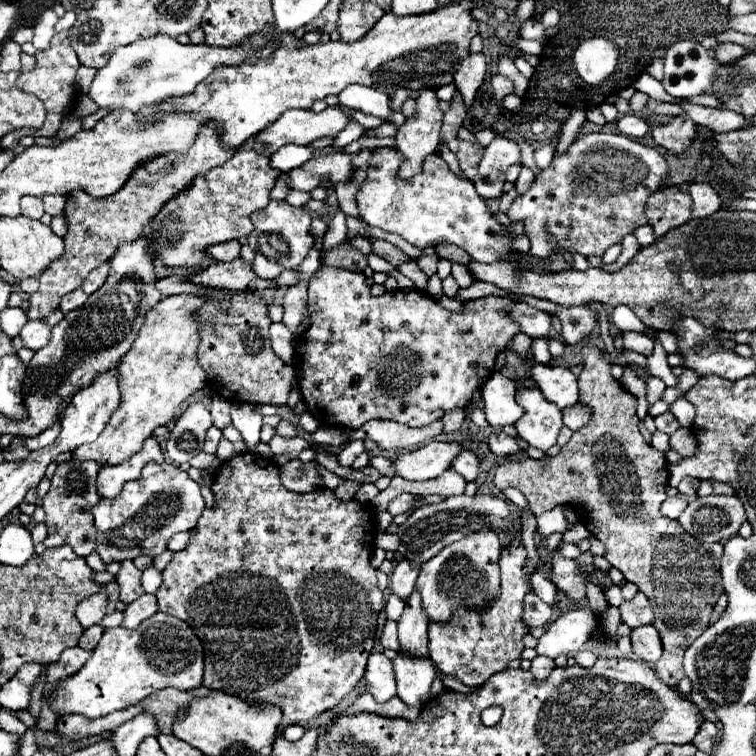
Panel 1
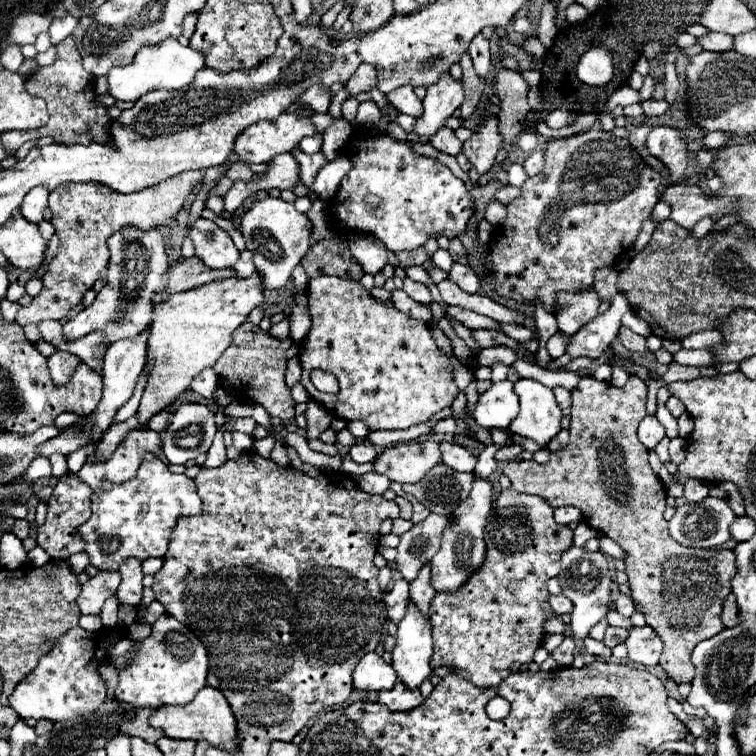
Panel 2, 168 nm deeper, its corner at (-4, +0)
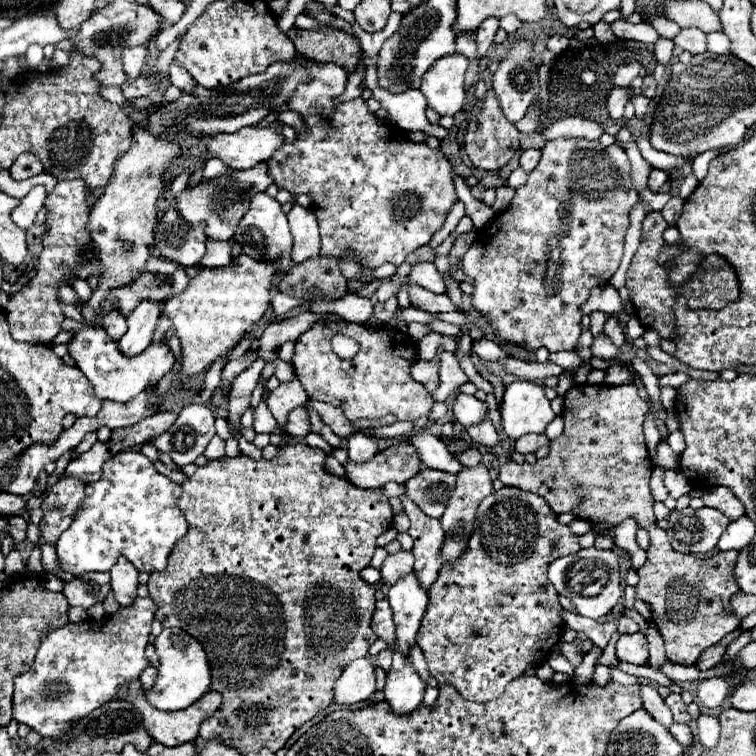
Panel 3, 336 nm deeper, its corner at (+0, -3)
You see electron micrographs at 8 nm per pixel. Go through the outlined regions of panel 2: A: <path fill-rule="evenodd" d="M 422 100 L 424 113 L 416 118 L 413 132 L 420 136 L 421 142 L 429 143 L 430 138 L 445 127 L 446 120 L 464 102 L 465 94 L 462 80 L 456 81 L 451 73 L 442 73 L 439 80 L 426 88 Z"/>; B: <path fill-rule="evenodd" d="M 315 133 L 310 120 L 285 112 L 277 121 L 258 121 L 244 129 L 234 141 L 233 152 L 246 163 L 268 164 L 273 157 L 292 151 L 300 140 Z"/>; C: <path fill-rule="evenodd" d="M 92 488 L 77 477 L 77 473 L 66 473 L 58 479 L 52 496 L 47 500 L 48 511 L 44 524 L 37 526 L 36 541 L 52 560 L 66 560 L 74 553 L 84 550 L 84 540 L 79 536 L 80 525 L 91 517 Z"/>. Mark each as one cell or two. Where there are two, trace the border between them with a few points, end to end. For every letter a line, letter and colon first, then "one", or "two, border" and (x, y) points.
A: one
B: one
C: one

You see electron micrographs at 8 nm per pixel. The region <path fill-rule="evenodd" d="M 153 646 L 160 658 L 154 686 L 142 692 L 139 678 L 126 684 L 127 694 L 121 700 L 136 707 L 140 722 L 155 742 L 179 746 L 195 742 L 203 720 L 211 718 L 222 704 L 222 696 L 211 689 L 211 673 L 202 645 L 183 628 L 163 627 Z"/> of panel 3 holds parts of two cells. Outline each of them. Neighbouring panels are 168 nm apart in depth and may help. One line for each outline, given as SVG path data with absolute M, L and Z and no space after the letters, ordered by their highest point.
M163 627L153 646L160 658L154 686L144 692L145 700L162 712L176 712L188 708L211 689L211 673L202 645L183 628Z
M139 678L132 679L126 684L127 694L121 696L121 700L131 703L136 707L140 722L143 723L144 729L150 734L155 742L165 744L165 746L179 746L179 744L186 744L186 742L195 742L198 737L200 725L203 720L211 718L218 711L222 704L222 696L217 694L212 689L208 689L202 697L200 697L194 704L176 712L162 712L153 708L151 704L145 700L142 692L143 683Z

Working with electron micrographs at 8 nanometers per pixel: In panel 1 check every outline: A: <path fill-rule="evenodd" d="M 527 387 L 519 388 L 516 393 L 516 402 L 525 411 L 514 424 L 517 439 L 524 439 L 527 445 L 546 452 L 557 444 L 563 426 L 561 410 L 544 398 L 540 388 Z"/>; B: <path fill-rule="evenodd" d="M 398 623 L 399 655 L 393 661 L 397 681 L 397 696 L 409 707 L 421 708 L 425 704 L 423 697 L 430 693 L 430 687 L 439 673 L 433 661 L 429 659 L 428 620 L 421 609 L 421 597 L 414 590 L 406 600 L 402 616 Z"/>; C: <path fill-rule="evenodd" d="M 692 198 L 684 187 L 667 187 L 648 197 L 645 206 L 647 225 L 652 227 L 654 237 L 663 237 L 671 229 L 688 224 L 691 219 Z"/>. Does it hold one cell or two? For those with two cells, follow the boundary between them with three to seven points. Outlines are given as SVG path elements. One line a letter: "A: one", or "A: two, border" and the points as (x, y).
A: one
B: two, border (399, 653), (405, 652), (418, 657), (428, 658)
C: one

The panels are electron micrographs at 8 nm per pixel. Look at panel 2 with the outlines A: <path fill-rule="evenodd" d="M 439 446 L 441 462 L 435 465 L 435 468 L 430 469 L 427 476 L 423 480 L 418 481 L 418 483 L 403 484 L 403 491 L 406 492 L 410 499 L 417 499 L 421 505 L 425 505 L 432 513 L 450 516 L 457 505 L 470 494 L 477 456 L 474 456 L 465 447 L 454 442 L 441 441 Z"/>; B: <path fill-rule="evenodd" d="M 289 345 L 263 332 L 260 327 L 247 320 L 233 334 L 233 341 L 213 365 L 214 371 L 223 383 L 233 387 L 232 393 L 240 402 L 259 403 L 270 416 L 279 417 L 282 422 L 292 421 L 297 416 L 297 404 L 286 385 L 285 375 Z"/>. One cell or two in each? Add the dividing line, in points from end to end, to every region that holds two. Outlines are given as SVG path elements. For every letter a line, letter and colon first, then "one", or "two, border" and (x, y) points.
A: two, border (441, 462), (455, 470), (472, 473)
B: one

